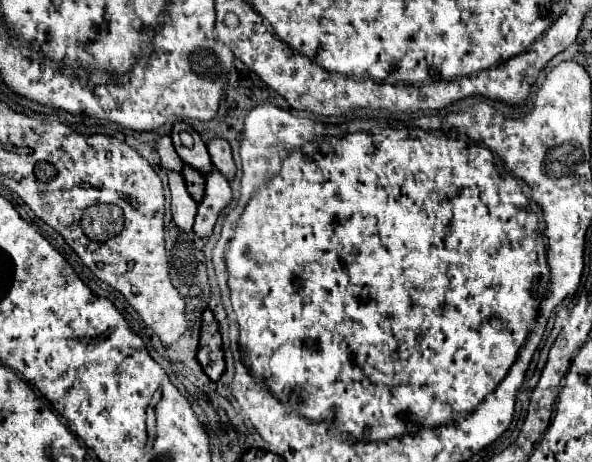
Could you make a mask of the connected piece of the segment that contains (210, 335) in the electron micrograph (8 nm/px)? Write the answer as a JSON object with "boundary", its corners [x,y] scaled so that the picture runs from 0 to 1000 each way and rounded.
{"boundary":[[[358,673],[341,677],[341,712],[338,712],[338,747],[334,747],[334,781],[355,825],[368,825],[378,807],[378,764],[375,734],[368,721],[368,699]]]}

